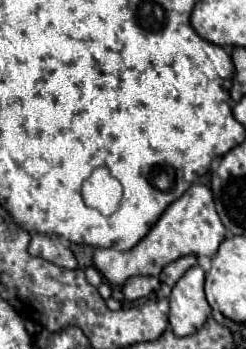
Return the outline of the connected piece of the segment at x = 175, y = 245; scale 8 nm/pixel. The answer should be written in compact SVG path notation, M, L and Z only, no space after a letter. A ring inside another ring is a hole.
M193 183L183 193L183 197L179 197L175 203L171 203L165 209L161 219L153 225L153 229L133 249L129 249L127 253L121 253L115 249L95 249L93 263L95 263L97 271L111 285L121 287L131 277L159 275L167 263L171 263L183 255L189 255L189 253L213 257L217 253L223 237L225 237L225 227L223 227L223 223L215 211L211 189L201 185L201 183Z

